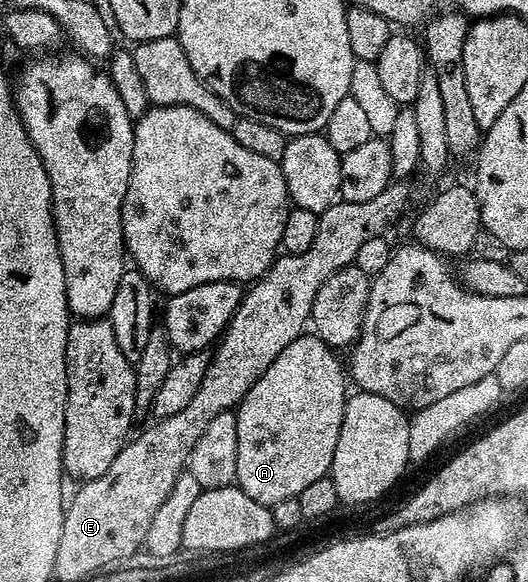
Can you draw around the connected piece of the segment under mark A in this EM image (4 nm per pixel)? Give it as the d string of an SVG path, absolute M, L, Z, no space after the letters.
M303 335L292 339L292 343L288 343L288 347L284 347L284 351L280 351L280 355L276 355L276 359L272 359L272 367L268 367L268 371L264 371L264 375L260 375L260 379L256 379L256 383L248 391L248 395L244 395L244 399L236 406L236 416L238 418L238 446L236 447L236 485L242 489L252 499L256 499L256 503L273 507L276 503L280 503L289 497L297 497L300 491L304 491L304 487L308 487L308 483L316 483L316 479L327 476L330 472L330 464L334 458L336 451L336 439L340 439L340 427L344 419L344 411L346 410L346 398L348 396L348 377L344 372L344 365L338 362L339 354L331 349L329 345L316 335Z

